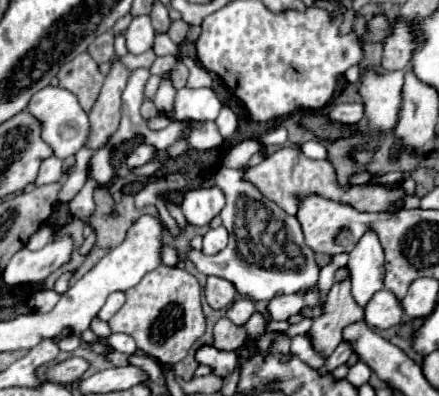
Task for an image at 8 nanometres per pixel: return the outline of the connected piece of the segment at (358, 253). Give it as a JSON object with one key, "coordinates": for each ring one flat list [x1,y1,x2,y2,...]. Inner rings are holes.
{"coordinates":[[368,231,358,245,350,251,350,283,352,283,352,297,360,307,366,307,370,297,378,293,384,285,384,251,378,237]]}

